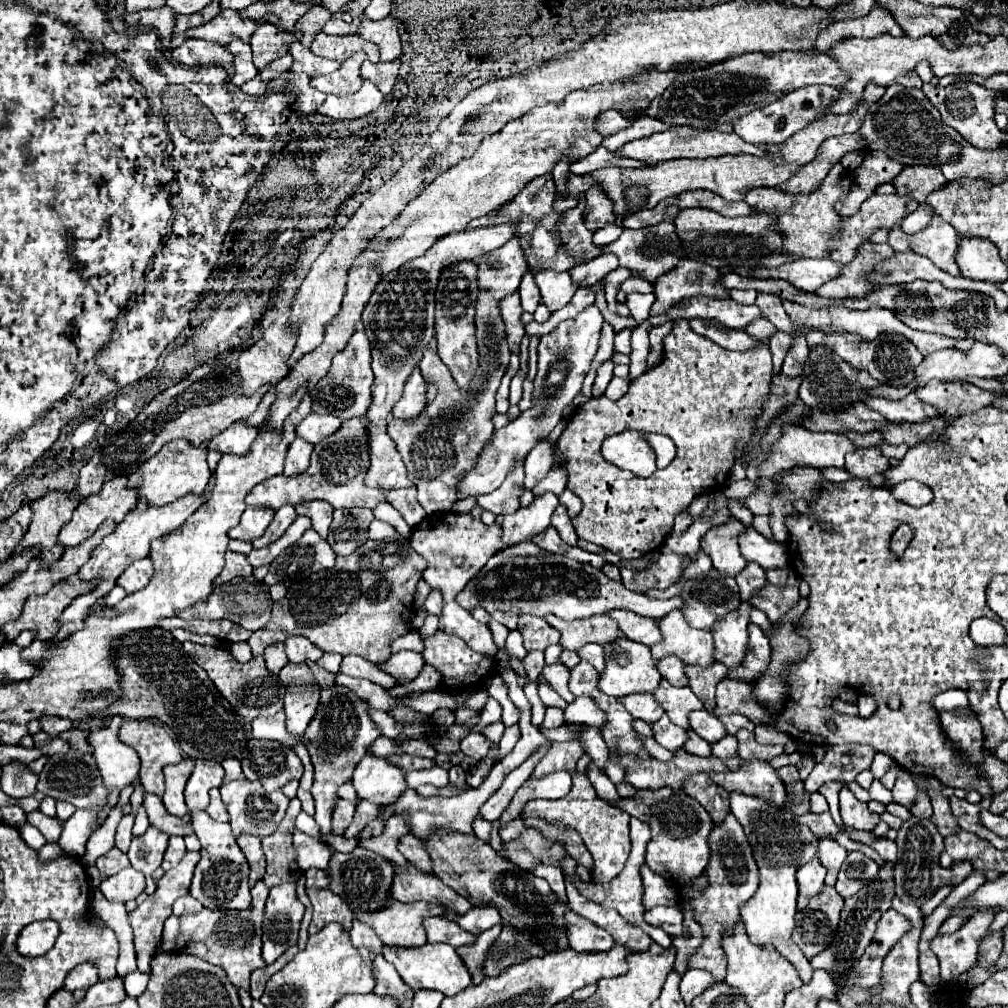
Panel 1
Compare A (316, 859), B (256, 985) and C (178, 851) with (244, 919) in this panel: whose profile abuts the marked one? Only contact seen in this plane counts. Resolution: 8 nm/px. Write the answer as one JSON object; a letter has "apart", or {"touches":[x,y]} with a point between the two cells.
{"A":"apart","B":{"touches":[250,976]},"C":"apart"}

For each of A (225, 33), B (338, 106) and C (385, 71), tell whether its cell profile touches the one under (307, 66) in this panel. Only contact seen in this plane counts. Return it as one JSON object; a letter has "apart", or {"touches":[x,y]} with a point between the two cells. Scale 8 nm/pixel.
{"A":"apart","B":"apart","C":"apart"}

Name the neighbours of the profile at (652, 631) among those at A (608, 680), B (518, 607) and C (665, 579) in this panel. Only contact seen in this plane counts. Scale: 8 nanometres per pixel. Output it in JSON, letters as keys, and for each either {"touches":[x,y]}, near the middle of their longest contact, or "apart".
{"A":{"touches":[635,641]},"B":{"touches":[634,613]},"C":"apart"}

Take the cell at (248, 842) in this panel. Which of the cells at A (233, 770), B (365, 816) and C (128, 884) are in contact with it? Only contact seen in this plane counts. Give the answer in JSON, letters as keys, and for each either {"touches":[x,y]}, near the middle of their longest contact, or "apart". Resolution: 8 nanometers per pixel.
{"A":"apart","B":"apart","C":"apart"}

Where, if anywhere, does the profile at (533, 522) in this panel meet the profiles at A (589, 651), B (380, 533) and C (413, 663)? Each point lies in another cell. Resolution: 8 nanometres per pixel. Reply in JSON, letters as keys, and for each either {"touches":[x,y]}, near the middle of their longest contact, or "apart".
{"A":"apart","B":"apart","C":"apart"}

